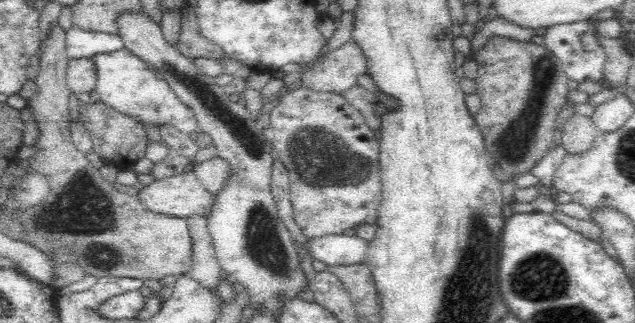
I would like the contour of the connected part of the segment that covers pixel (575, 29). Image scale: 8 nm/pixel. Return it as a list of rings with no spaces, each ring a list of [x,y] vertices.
[[[589,18],[578,22],[555,24],[547,27],[546,33],[543,34],[543,44],[560,59],[562,68],[570,80],[582,83],[586,80],[599,81],[604,78],[606,53],[598,42],[597,23],[596,19]]]

